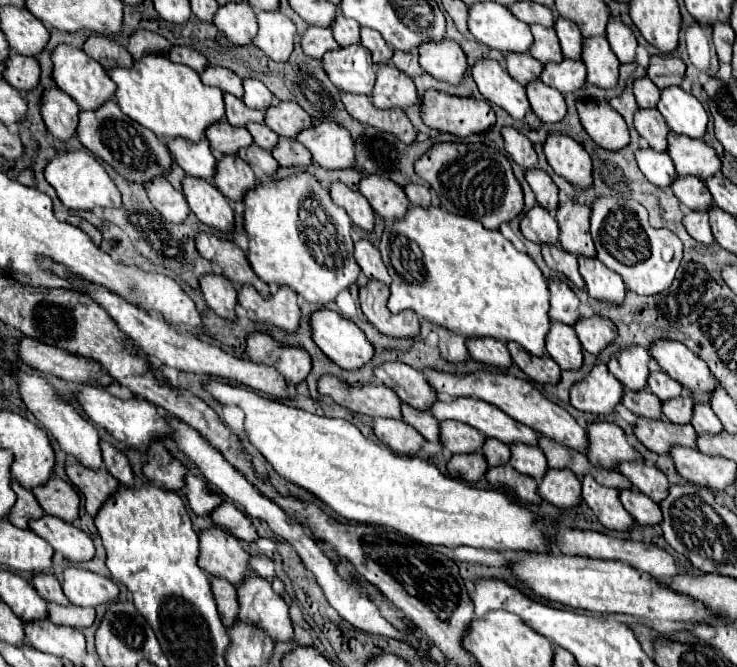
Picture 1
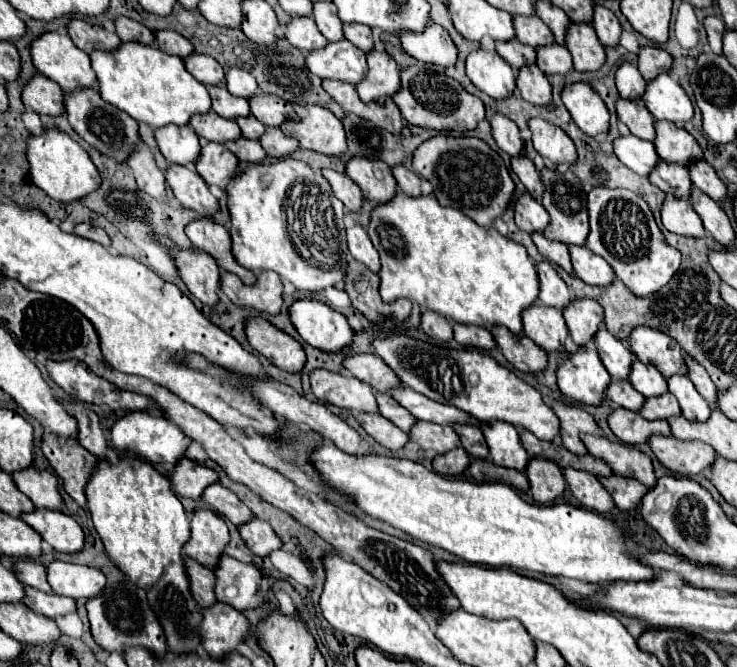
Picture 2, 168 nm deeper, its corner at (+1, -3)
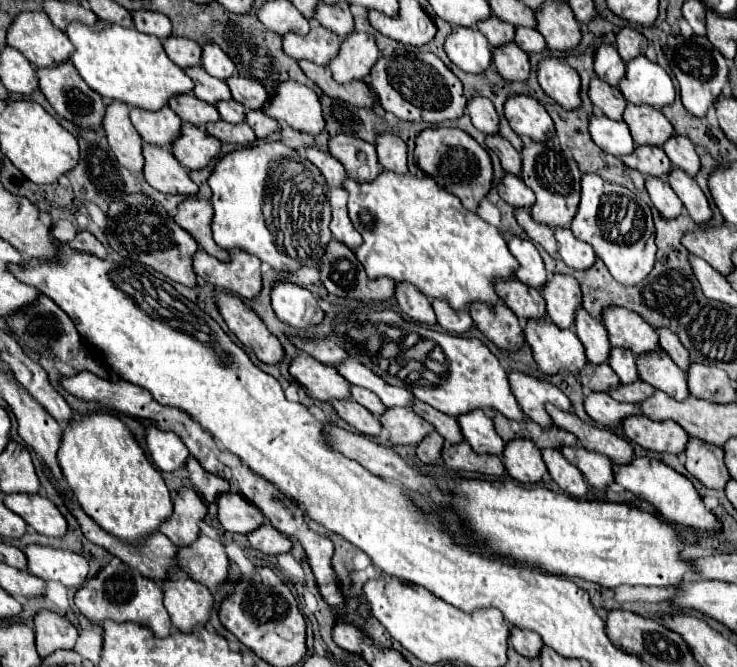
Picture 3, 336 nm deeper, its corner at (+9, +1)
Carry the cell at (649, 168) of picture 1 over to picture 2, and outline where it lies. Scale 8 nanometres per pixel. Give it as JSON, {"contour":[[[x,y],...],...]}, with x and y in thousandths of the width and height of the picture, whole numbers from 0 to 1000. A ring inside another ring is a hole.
{"contour":[[[860,202],[836,208],[833,229],[849,250],[855,250],[860,259],[871,265],[879,265],[885,250],[890,250],[890,244],[896,241],[896,235],[890,232],[890,220],[882,211],[871,211]]]}

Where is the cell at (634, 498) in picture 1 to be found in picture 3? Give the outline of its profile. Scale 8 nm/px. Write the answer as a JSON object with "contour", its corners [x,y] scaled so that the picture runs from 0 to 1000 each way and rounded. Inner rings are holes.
{"contour":[[[782,667],[782,670],[760,670],[763,682],[779,694],[790,712],[795,715],[795,721],[809,730],[809,733],[822,733],[830,721],[833,721],[833,712],[830,712],[830,694],[825,685],[814,682],[814,679],[806,679],[806,676],[795,676],[790,667]]]}

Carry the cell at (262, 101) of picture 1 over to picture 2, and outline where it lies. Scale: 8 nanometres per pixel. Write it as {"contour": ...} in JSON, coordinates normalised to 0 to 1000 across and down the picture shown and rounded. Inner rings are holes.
{"contour":[[[318,100],[318,103],[312,103],[307,109],[307,130],[309,130],[309,136],[315,142],[331,145],[331,148],[339,148],[339,142],[350,139],[347,118],[336,106],[323,103],[323,100]]]}

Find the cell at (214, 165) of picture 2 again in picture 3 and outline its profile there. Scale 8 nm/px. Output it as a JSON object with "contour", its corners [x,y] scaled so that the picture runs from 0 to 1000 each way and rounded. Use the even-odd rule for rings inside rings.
{"contour":[[[247,184],[247,199],[231,220],[233,232],[252,253],[274,253],[299,229],[299,211],[293,205],[282,202],[277,190],[261,190],[255,184]]]}

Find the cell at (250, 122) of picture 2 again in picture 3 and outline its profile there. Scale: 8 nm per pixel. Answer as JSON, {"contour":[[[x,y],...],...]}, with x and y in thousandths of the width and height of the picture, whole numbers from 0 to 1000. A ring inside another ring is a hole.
{"contour":[[[309,148],[309,151],[299,151],[293,154],[293,163],[299,169],[299,175],[309,184],[328,184],[331,181],[331,157],[328,154],[320,154],[318,148]]]}

